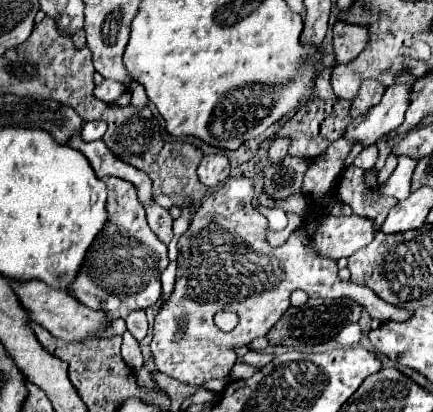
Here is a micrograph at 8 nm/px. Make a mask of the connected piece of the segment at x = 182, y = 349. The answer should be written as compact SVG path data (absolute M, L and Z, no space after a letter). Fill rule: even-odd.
M340 137L328 145L328 151L322 153L320 157L312 159L308 163L308 171L304 175L304 183L300 187L300 193L308 201L306 215L302 217L302 225L292 231L288 241L282 247L270 247L264 241L264 215L252 205L252 179L246 177L228 177L222 187L206 195L204 203L196 209L186 233L178 237L178 273L176 273L176 283L174 291L168 297L166 303L160 305L154 325L152 325L152 357L156 361L156 369L182 381L188 385L202 385L212 379L226 379L232 365L236 363L236 347L246 347L250 345L256 337L262 337L268 333L268 329L284 315L284 311L290 307L290 293L296 289L306 291L312 299L338 299L338 297L350 297L358 301L362 307L370 311L370 317L376 317L380 321L406 321L412 313L398 309L380 297L376 297L368 287L360 287L354 283L342 283L338 277L336 261L320 255L318 251L312 249L312 235L324 217L326 211L326 199L336 193L342 173L344 173L344 163L346 157L350 155L354 143L348 143L348 139ZM218 311L234 311L240 317L240 325L224 333L214 325L214 315Z

